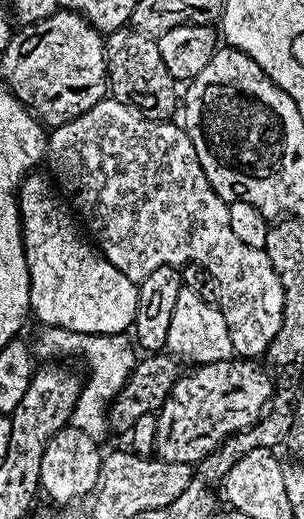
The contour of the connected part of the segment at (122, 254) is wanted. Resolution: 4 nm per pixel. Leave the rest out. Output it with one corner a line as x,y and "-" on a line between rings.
112,99
100,101
95,103
95,107
91,107
91,111
83,111
83,115
79,115
67,123
56,126
48,134
47,162
49,161
50,169
48,172
51,174
56,188
63,194
66,202
71,203
72,212
79,215
79,217
81,213
82,218
80,217
80,220
83,222
83,225
83,220
85,220
85,225
89,228
90,233
88,233
88,236
95,242
101,256
109,260
111,267
123,271
123,275
127,275
127,279
131,279
134,283
139,283
143,279
147,279
147,275
151,275
151,271
155,271
156,268
163,267
164,265
184,267
190,263
196,263
203,266
205,272
215,282
216,288
219,290
219,297
221,293
222,301
219,301
219,308
223,316
225,316
225,322
229,328
234,354
241,359
260,358
260,353
261,356
268,354
271,339
279,333
279,327
283,321
283,287
279,283
279,275
275,271
271,259
267,259
264,249
247,247
247,243
243,243
236,237
233,224
231,223
229,206
211,187
211,183
199,163
199,155
195,155
195,143
191,143
189,134
185,132
180,124
173,124
172,120
152,121
142,117
141,114
136,113
133,109
129,109
123,103

